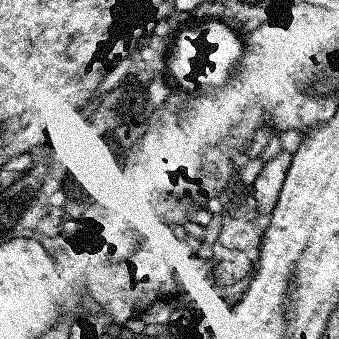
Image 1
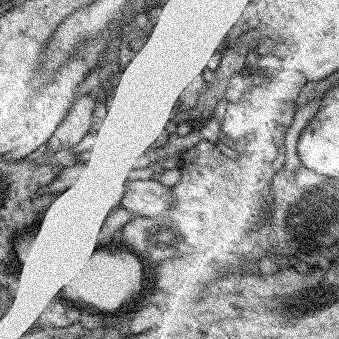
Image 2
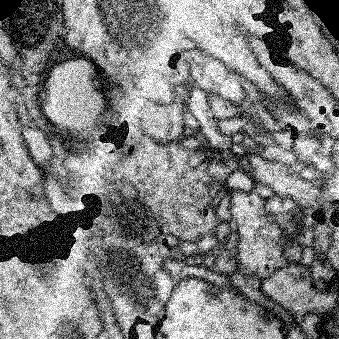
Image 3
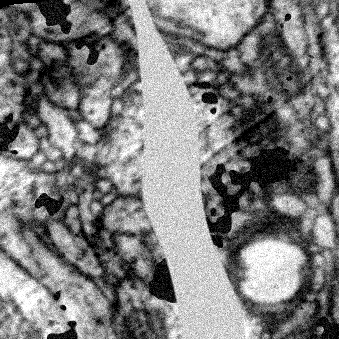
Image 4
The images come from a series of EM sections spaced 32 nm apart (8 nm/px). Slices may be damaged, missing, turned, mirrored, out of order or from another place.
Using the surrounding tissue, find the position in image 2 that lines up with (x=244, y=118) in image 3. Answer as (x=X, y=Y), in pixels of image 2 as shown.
(x=106, y=98)

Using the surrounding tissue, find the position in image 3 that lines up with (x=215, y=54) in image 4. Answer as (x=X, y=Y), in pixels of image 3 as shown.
(x=188, y=271)

